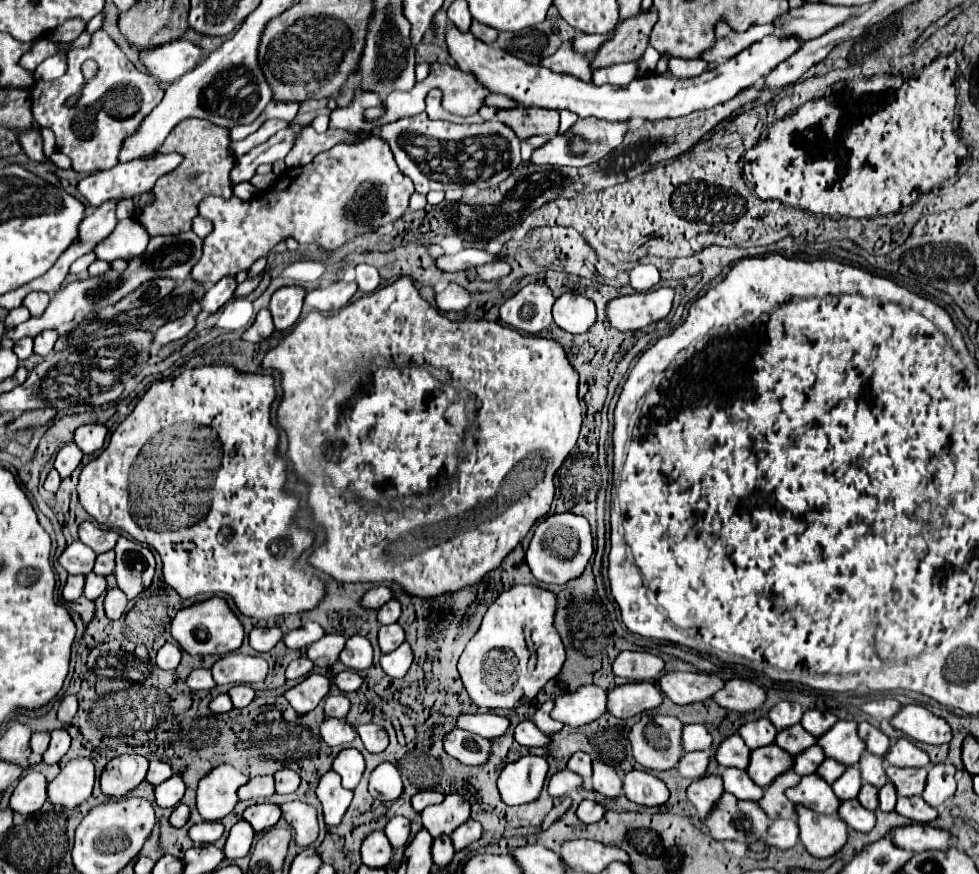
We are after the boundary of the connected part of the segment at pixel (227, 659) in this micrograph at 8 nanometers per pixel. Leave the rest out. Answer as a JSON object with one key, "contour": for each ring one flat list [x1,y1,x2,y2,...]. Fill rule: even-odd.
{"contour":[[237,652,219,658,211,666,211,674,217,684,255,684,265,680,267,672,269,666,261,656,243,656]]}

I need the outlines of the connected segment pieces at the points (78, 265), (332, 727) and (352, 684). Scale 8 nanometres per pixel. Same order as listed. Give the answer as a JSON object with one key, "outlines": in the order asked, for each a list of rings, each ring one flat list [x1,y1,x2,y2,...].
{"outlines":[[[87,252,83,258,75,260,69,272,73,272,73,274,81,274,81,272,85,272,85,270,89,268,89,264,91,264,91,262,95,262,95,252]],[[325,718,323,726,321,726,321,738,329,744,329,746,343,746,349,744,355,738,355,730,341,718]],[[345,670,345,672,339,672,335,676,331,676,331,682,341,690,341,692,353,692,361,686,361,676,353,670]]]}

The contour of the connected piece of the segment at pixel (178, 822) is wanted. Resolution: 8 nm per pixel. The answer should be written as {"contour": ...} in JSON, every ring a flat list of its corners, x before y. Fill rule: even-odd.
{"contour":[[177,804,169,816,169,822,171,822,171,826,179,828,187,822,187,818,189,818,189,808,185,804]]}

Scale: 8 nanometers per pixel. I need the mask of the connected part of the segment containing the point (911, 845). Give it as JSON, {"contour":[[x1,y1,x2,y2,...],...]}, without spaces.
{"contour":[[909,824,909,826,897,826,891,828,889,838,895,842,895,846,911,852,921,850,943,850,949,848,949,832,933,828,931,824]]}

